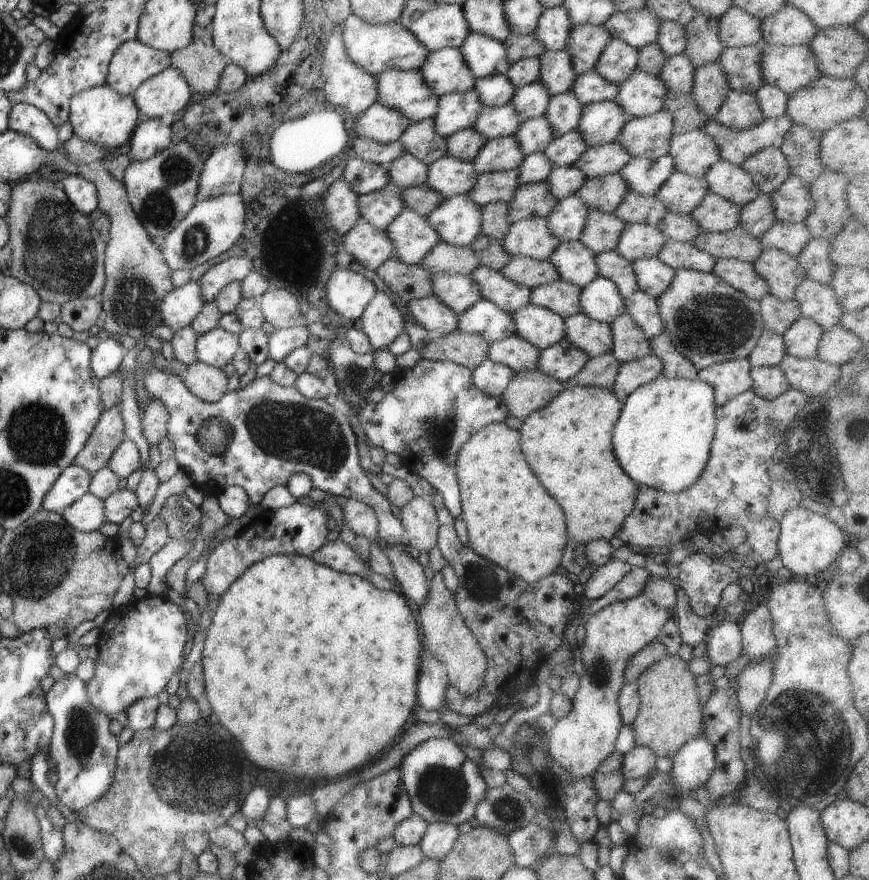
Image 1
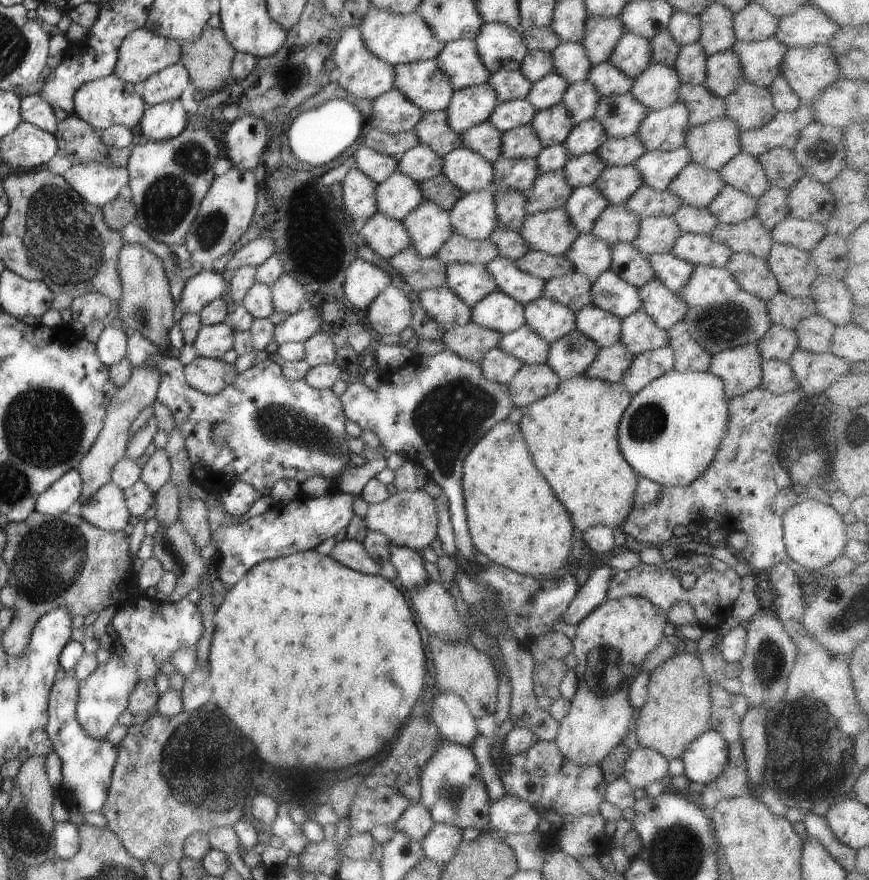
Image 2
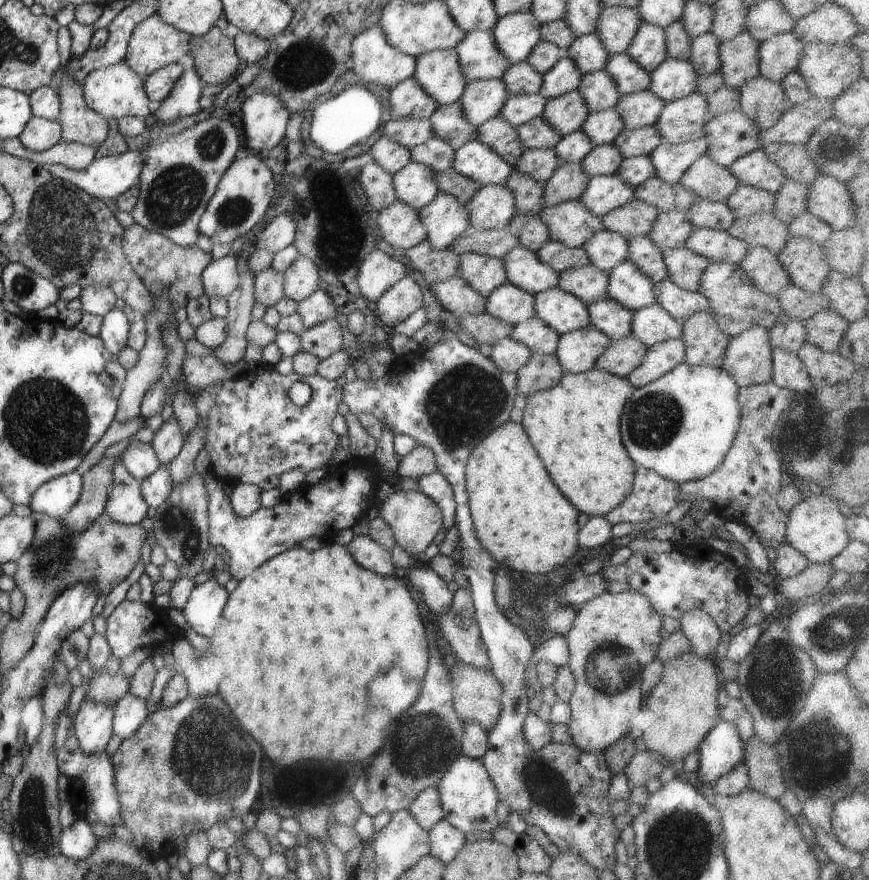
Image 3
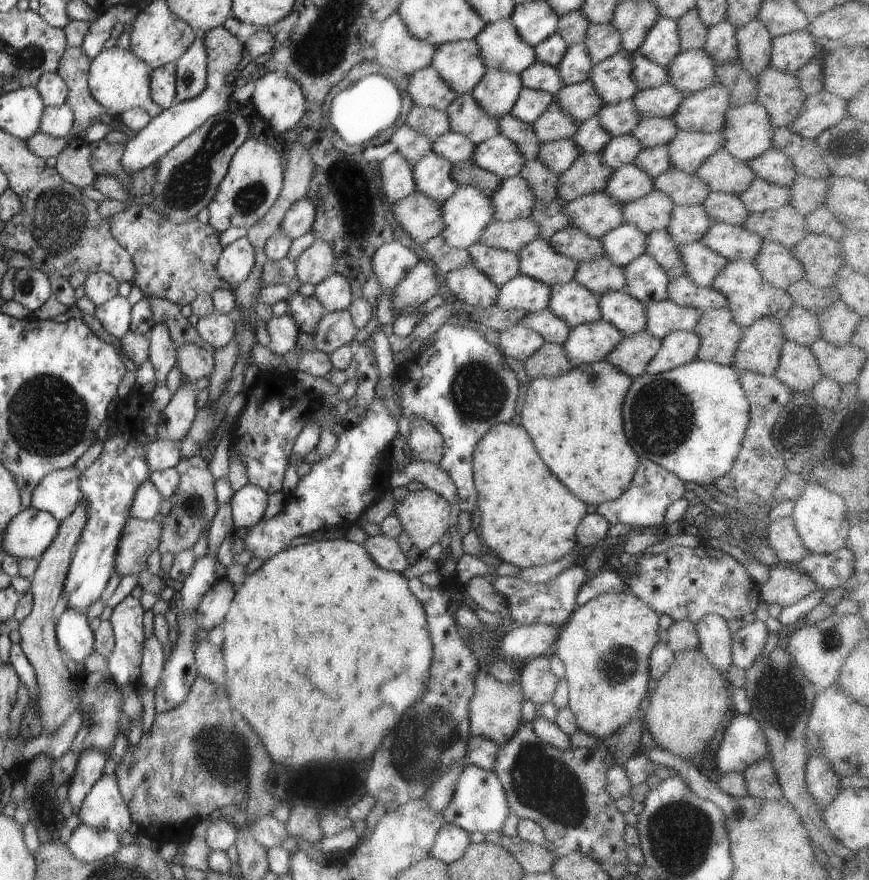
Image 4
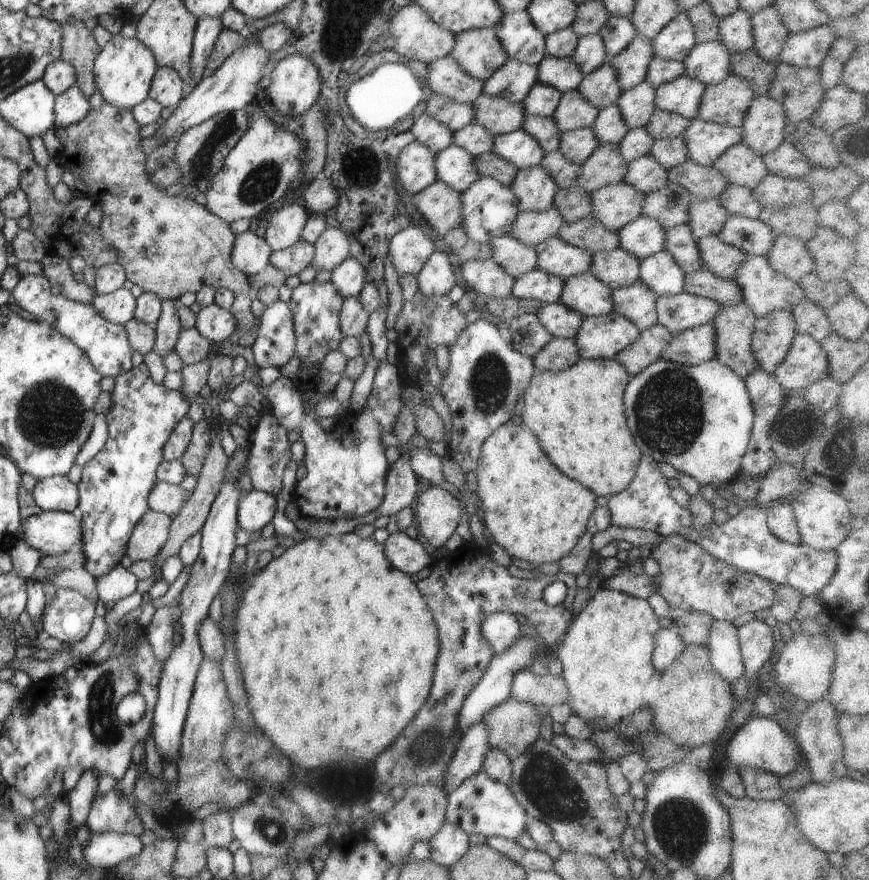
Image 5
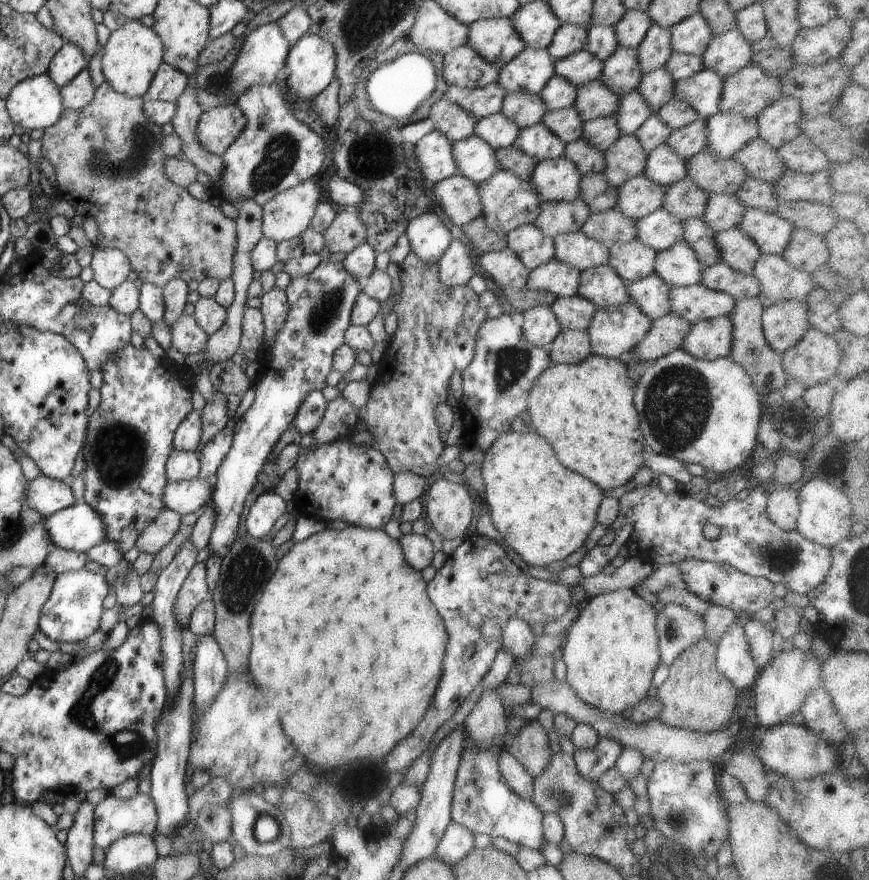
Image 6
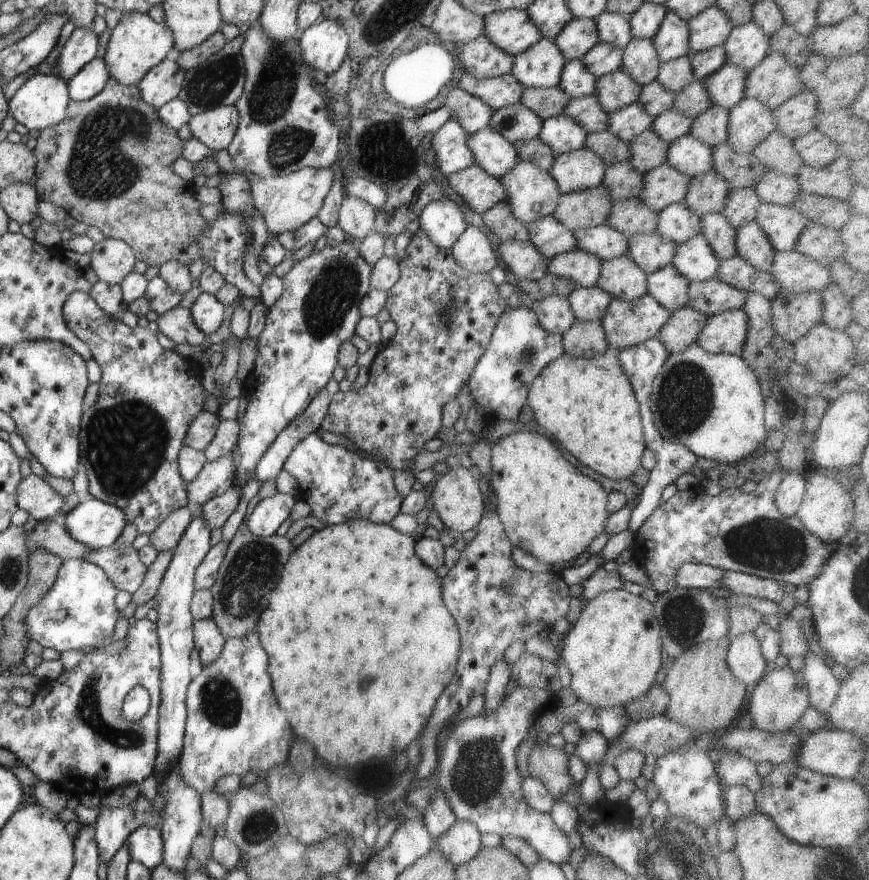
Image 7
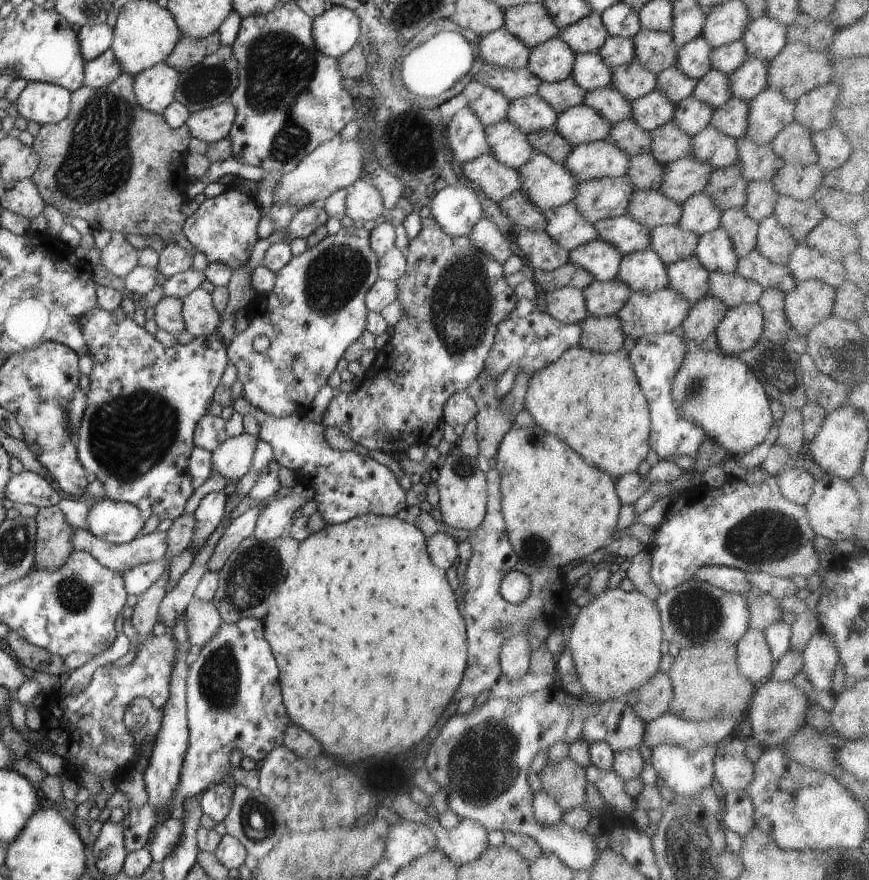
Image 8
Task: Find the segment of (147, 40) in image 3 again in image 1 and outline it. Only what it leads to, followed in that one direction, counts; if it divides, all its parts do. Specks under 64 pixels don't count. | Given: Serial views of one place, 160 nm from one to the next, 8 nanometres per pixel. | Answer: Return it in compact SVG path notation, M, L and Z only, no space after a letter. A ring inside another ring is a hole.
M137 38L126 41L116 49L110 61L105 84L114 90L114 92L120 94L120 96L132 97L138 86L145 80L148 80L151 76L157 75L159 72L171 66L170 57L170 53L159 51L142 44Z

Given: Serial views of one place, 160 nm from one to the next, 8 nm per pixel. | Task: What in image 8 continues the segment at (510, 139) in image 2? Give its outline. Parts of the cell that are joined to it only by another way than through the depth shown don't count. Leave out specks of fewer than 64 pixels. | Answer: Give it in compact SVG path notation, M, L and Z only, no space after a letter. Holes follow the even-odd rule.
M636 60L631 64L621 64L611 68L611 73L610 86L631 102L655 90L657 75L642 68Z

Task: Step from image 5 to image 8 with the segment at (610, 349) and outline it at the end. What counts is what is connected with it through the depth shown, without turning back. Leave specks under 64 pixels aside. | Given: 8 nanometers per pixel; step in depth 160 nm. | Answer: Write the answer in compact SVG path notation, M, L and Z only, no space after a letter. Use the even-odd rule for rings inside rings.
M666 287L651 293L632 292L624 306L621 306L615 315L620 321L625 336L636 341L643 336L678 332L678 328L688 316L691 306L692 304L682 295Z

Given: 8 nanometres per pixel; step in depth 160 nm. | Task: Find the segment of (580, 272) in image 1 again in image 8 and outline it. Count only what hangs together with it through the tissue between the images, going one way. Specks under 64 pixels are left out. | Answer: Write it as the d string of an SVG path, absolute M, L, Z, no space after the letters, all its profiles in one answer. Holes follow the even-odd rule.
M696 193L681 203L681 215L677 225L682 230L693 232L700 237L718 228L721 212L717 203L707 194Z

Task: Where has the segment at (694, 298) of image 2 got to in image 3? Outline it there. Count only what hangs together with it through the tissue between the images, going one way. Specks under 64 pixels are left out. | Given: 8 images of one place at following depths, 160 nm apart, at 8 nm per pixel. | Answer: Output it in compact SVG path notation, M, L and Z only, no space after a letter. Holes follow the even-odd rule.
M712 261L702 273L696 291L708 298L709 311L713 314L717 327L730 338L754 325L771 329L782 313L777 297L757 289L738 264Z

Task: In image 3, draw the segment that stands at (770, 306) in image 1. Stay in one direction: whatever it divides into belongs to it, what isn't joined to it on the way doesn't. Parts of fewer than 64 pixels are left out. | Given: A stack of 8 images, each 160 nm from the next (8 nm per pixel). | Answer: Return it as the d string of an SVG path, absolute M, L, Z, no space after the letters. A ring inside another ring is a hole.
M789 284L777 296L782 313L798 320L806 320L822 309L829 308L829 302L822 293L808 294L794 284Z

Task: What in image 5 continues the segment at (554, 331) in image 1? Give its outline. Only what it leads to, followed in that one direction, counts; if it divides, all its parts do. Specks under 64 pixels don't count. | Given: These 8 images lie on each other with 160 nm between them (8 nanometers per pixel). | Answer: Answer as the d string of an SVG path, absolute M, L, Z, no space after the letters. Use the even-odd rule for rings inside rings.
M592 272L572 276L564 285L562 304L578 310L582 316L596 317L613 312L612 288Z

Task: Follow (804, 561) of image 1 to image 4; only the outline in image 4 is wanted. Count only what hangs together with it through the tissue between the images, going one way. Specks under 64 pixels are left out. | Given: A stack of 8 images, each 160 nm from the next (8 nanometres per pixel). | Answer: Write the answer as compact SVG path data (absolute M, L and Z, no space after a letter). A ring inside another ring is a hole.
M808 485L804 494L800 495L800 500L795 502L791 514L796 532L808 552L827 555L847 546L851 522L846 518L846 511L847 506L844 506L844 501L837 494L830 493L820 485Z

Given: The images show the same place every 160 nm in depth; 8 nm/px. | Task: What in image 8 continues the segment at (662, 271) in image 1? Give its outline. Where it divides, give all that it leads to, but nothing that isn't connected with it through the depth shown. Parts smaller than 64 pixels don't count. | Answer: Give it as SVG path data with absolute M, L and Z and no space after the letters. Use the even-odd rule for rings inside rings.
M773 216L766 217L758 223L755 249L771 263L785 265L788 255L798 246L798 241L802 242Z

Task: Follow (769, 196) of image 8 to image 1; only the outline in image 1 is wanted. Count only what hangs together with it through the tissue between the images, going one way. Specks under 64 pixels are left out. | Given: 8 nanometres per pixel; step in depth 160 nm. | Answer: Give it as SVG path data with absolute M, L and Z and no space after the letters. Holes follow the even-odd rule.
M626 223L614 251L631 263L638 259L656 257L667 238L649 224Z

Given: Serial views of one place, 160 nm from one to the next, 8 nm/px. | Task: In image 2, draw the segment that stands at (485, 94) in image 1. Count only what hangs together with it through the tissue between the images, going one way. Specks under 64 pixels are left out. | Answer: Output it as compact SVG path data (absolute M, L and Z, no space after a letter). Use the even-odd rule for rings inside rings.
M500 69L490 74L487 83L496 93L497 99L511 101L516 99L526 99L532 83L521 73L521 70L511 71Z

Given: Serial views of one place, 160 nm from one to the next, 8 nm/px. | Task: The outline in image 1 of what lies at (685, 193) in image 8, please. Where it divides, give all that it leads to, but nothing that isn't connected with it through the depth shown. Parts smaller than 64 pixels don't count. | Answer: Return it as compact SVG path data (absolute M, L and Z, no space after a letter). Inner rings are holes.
M530 217L512 223L500 241L503 249L513 257L547 261L561 242L550 232L546 219Z

